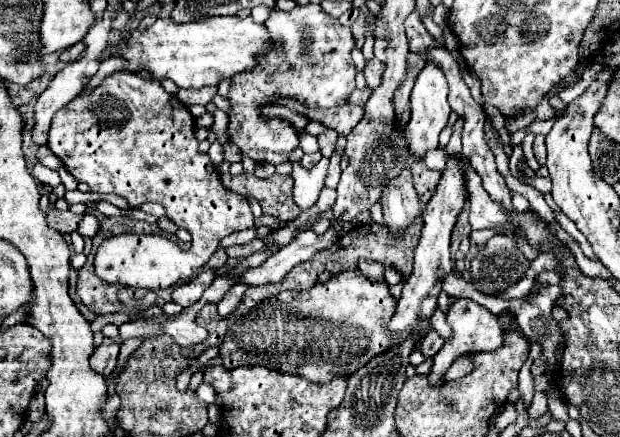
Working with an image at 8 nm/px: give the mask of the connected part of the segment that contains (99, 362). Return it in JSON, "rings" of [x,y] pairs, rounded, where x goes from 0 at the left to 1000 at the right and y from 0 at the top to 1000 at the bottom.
{"rings":[[[168,778],[168,787],[161,796],[152,801],[148,819],[145,819],[145,838],[155,856],[165,856],[168,870],[174,870],[187,842],[187,824],[190,824],[190,801],[194,792],[184,787],[181,778]]]}

